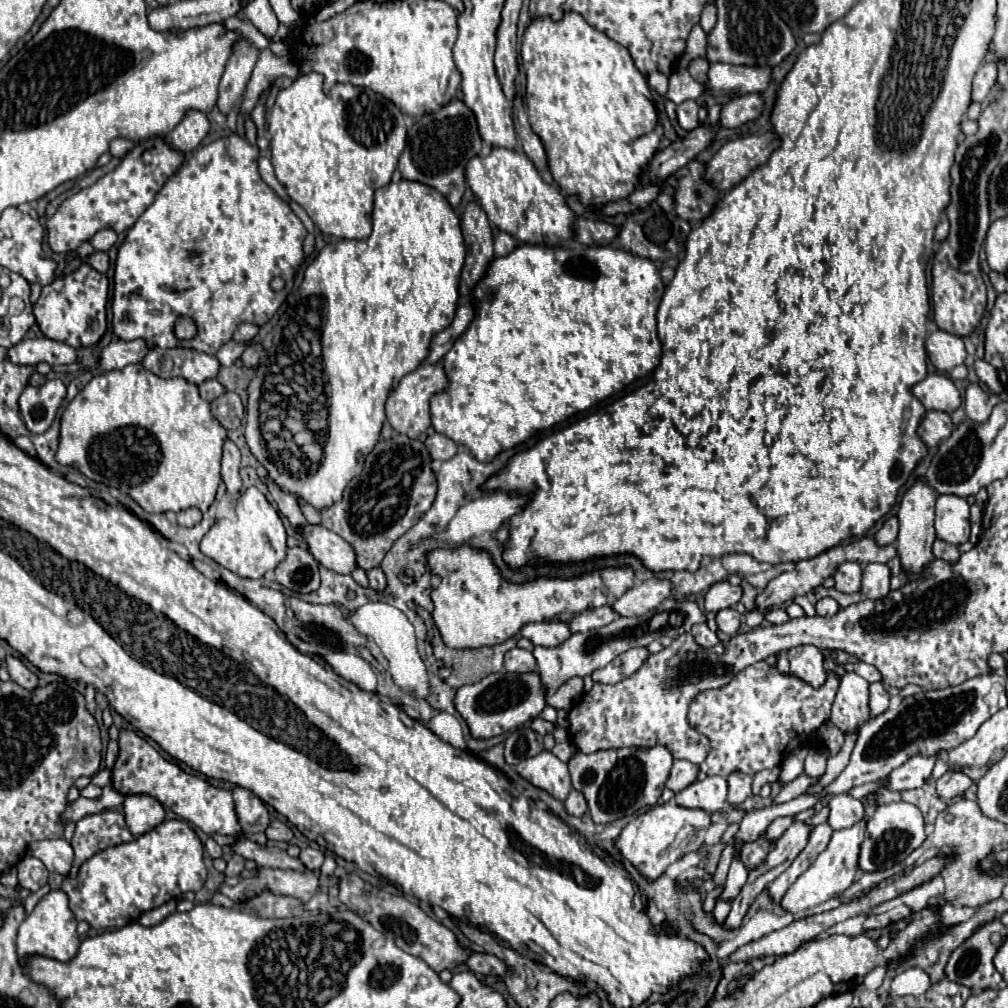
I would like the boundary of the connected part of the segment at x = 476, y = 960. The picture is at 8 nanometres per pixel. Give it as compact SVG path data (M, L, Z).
M474 952L474 954L470 954L466 966L476 974L486 974L486 976L488 974L504 976L504 972L506 972L506 964L500 958L496 958L494 954L478 954L478 952Z

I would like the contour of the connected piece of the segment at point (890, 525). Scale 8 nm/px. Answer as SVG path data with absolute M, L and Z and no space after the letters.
M888 518L884 522L884 526L876 532L874 540L876 540L878 546L888 546L888 544L896 542L896 536L898 536L898 520L896 518Z

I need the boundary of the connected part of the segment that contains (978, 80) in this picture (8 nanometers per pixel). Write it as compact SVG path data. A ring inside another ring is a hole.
M986 62L974 76L974 90L972 90L972 100L984 102L992 86L996 84L998 78L998 64L996 62Z

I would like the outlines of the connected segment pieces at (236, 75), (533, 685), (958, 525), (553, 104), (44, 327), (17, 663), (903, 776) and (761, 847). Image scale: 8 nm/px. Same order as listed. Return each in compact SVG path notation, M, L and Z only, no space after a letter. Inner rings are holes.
M238 38L232 46L230 58L226 62L224 76L220 80L220 96L218 96L218 108L226 114L244 94L252 68L258 60L260 50L248 40L248 38Z
M500 670L476 684L462 686L456 692L454 704L462 714L462 718L468 722L474 738L492 738L492 736L506 734L508 730L514 730L526 724L528 720L540 716L540 712L546 706L546 688L538 672L512 674L512 672Z
M944 494L936 500L936 536L948 544L960 546L970 538L970 506L964 498Z
M566 12L562 20L552 20L548 16L532 18L522 36L522 66L528 78L526 114L532 130L540 136L546 148L548 170L554 180L568 194L576 194L584 206L602 206L634 192L660 138L658 114L652 104L648 82L634 66L630 52L592 28L580 14Z
M82 264L68 276L58 276L54 282L42 288L38 302L34 304L36 322L46 338L66 342L72 348L96 346L106 334L106 304L108 304L108 278L96 272L90 264Z
M8 656L8 658L6 658L6 664L8 664L10 678L12 678L16 684L24 686L26 690L34 690L34 688L38 686L36 674L32 674L32 672L22 664L22 660L18 660L18 658L14 658L14 656Z
M932 754L932 756L914 756L908 762L904 762L900 768L892 770L890 776L886 778L886 788L890 790L912 790L912 788L920 788L932 774L936 760L940 758L940 754Z
M760 836L756 842L744 844L744 846L740 848L740 858L742 858L744 866L746 866L748 870L752 870L754 866L758 866L758 864L766 858L766 854L768 854L772 848L774 848L774 844L766 842L766 838Z

